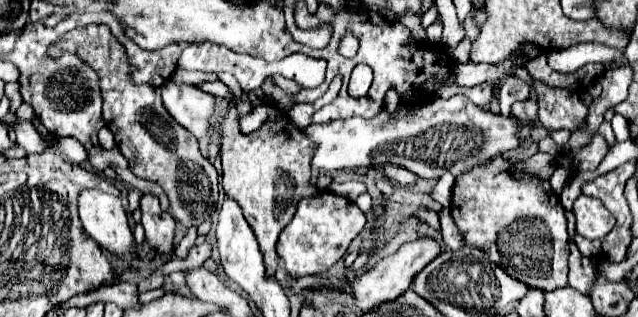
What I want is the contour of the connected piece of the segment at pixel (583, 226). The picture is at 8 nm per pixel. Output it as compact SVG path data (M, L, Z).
M579 196L575 200L573 214L577 220L577 232L589 240L601 240L615 226L613 214L605 208L605 204L599 198L593 196Z

